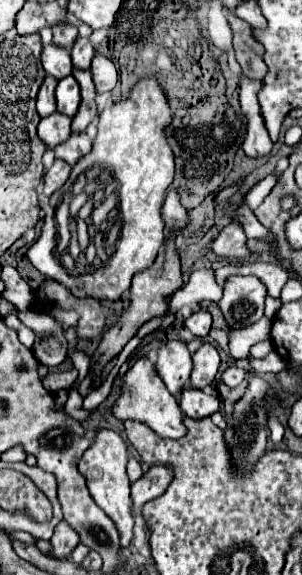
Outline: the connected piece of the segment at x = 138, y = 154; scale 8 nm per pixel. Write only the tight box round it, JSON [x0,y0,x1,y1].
[28,76,174,300]

